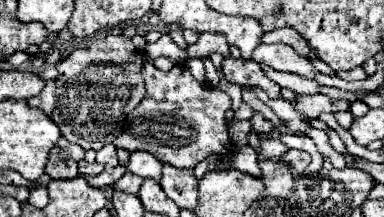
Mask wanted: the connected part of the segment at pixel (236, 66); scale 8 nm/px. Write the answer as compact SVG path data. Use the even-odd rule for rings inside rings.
M232 56L224 58L222 64L222 72L224 78L230 84L238 84L238 86L260 86L270 98L280 98L280 86L276 82L272 82L266 72L262 70L262 66L254 60L234 60Z

